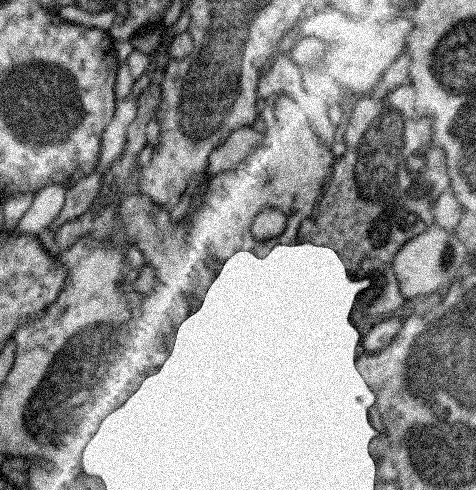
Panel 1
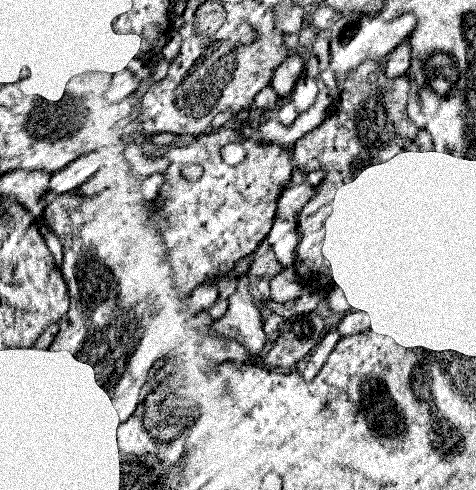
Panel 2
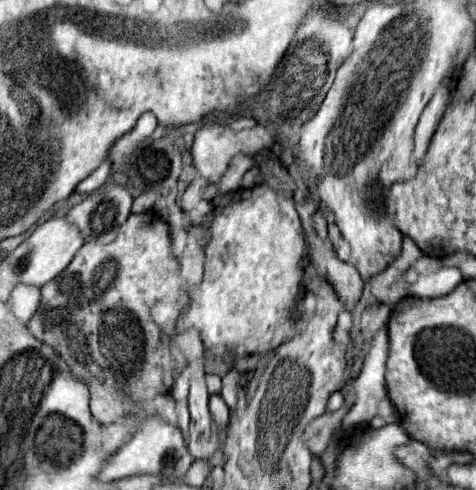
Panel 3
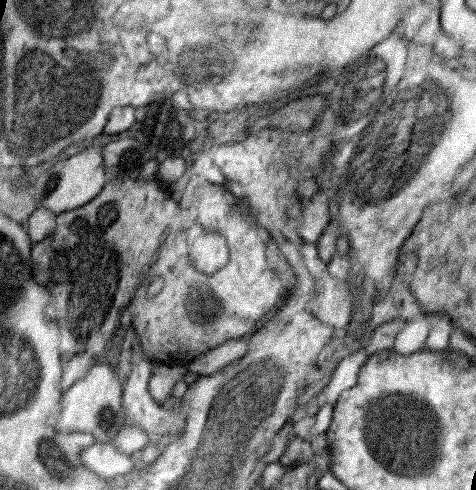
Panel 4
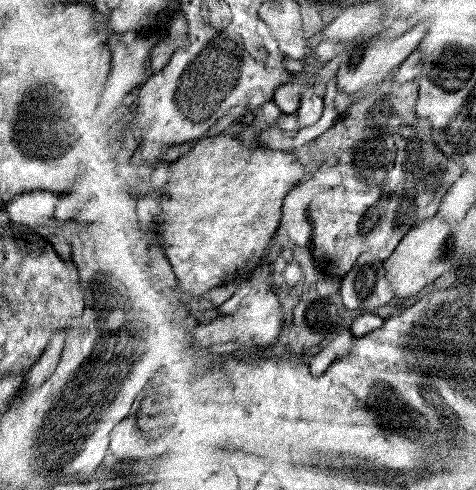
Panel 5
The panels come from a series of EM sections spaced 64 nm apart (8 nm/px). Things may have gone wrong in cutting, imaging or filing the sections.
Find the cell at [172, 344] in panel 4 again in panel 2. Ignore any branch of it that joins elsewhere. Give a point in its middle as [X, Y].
[208, 224]

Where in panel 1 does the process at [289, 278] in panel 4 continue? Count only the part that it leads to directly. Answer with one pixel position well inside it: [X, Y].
[151, 228]

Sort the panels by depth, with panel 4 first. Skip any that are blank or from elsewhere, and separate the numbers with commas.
4, 1, 3, 5, 2

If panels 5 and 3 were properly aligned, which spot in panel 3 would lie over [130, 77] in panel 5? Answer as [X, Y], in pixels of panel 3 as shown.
[364, 386]

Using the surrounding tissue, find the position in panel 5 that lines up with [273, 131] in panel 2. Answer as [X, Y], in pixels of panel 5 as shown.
[275, 141]

